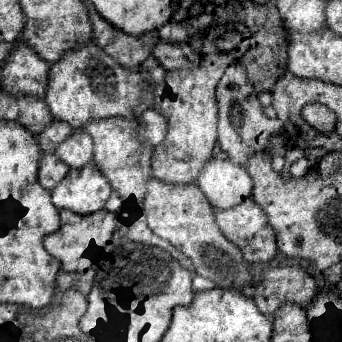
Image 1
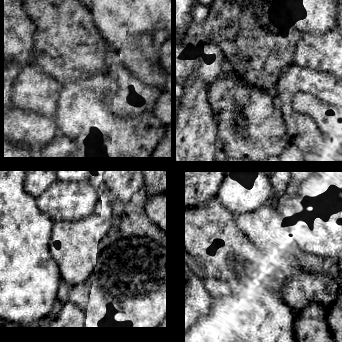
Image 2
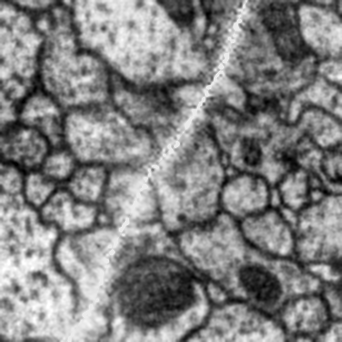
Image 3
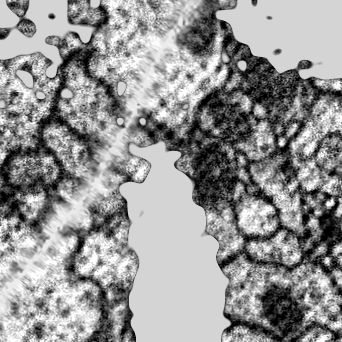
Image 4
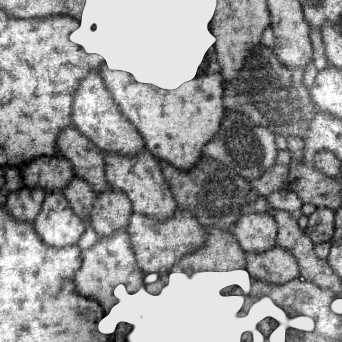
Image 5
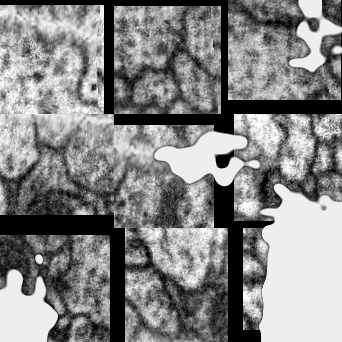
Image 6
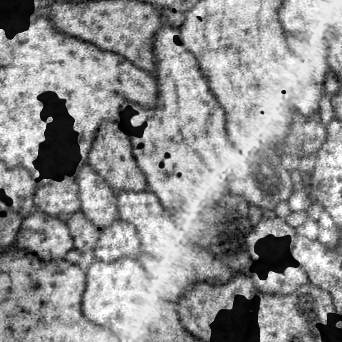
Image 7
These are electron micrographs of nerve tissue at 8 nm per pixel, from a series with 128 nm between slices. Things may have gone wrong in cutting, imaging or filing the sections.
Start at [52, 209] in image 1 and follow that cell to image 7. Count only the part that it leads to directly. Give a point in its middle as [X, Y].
[25, 323]

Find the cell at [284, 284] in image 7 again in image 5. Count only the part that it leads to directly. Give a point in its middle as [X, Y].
[276, 266]

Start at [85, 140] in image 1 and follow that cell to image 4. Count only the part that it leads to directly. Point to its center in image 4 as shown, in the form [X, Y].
[109, 189]

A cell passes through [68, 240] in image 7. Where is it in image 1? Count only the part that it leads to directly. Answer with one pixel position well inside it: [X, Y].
[84, 191]

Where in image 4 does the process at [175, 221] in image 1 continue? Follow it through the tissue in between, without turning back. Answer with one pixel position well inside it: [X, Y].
[285, 301]

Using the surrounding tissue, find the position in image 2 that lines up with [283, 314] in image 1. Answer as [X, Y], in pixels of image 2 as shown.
[301, 296]

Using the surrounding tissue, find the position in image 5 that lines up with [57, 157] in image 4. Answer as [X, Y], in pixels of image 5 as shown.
[62, 149]

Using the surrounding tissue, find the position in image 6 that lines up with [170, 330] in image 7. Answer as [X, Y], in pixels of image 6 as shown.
[60, 194]

